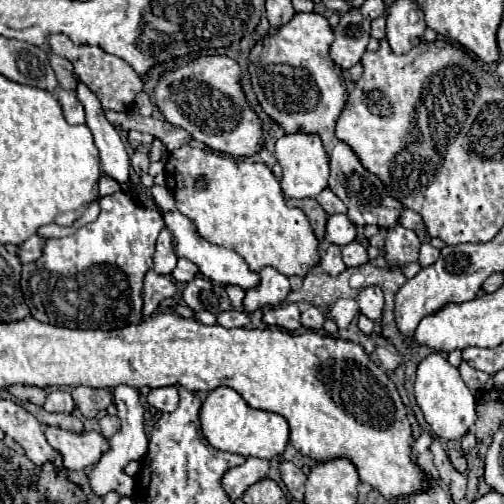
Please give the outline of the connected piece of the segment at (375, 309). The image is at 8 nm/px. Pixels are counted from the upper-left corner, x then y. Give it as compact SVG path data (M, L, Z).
M365 287L361 289L361 293L357 295L357 303L361 313L371 319L371 321L381 321L381 313L383 313L383 291L379 287Z

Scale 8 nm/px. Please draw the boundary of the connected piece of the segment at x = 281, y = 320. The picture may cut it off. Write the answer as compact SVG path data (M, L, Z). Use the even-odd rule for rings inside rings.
M291 303L291 305L279 305L279 307L267 309L263 315L263 321L269 327L281 327L287 331L297 331L301 327L299 315L301 315L299 307L295 303Z

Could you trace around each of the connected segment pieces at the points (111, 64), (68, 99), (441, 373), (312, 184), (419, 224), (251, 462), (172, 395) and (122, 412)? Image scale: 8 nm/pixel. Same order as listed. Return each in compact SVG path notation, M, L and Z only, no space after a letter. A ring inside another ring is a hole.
M51 35L49 37L49 47L55 55L65 57L73 63L75 67L75 75L97 95L99 103L103 109L111 109L111 111L133 111L131 107L135 105L135 95L143 91L143 83L137 77L137 73L133 71L133 67L115 57L105 53L101 47L91 47L91 45L75 45L67 35Z
M59 89L57 99L59 99L61 107L63 107L63 115L65 115L67 123L71 123L71 125L85 123L85 111L83 111L81 101L75 97L75 93L65 91L65 89Z
M431 353L419 363L415 373L415 399L433 433L441 439L461 439L477 419L473 393L463 383L459 369L453 367L443 355L439 357L439 353Z
M287 133L277 139L275 143L275 157L277 163L283 167L283 179L281 189L285 197L317 197L325 187L329 179L329 159L327 151L315 133Z
M405 209L405 211L403 211L403 215L401 215L401 219L399 219L399 225L407 227L407 229L413 229L413 231L419 235L419 239L421 239L423 243L427 243L427 241L429 241L427 227L425 227L425 223L423 223L421 215L417 215L415 211Z
M249 457L243 465L239 467L231 467L229 471L225 471L221 485L225 489L225 493L229 495L231 501L239 499L253 483L261 481L269 471L269 461L267 459L257 459L257 457Z
M157 387L147 395L147 403L163 413L175 411L179 403L179 393L177 387Z
M117 385L109 389L113 395L113 403L117 407L117 417L121 419L121 431L109 439L111 449L101 457L99 463L91 467L91 487L97 495L105 495L109 491L117 491L119 495L133 495L133 479L123 473L123 467L129 461L141 461L147 455L147 437L143 429L143 415L145 415L145 405L139 395L139 389L129 387L129 385Z

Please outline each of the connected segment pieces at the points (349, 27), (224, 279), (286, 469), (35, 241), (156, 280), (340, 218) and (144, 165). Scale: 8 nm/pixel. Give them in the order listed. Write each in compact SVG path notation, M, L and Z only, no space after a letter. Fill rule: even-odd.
M349 9L341 15L339 25L335 27L335 41L331 45L331 59L343 69L353 67L361 61L369 41L371 23L359 13L359 9Z
M177 209L175 211L165 211L163 213L163 221L165 221L165 227L169 229L169 233L173 235L173 247L175 247L175 255L177 257L185 257L189 259L191 263L197 265L197 269L201 271L201 275L205 275L205 279L213 279L215 283L221 283L221 285L239 285L243 289L249 289L249 287L255 287L259 283L259 275L251 269L247 269L247 263L231 249L225 249L221 245L213 245L209 241L205 241L193 221L185 215L181 215Z
M281 461L279 471L281 471L281 481L289 489L291 497L297 501L303 501L303 485L307 481L307 475L291 461Z
M33 235L31 239L27 239L23 245L19 245L19 259L21 263L31 263L37 261L41 257L41 251L45 249L45 237Z
M147 271L145 275L145 289L143 289L143 317L149 317L155 313L159 303L167 297L175 295L175 283L171 277L157 275L155 271Z
M331 215L327 219L325 241L341 245L341 247L355 241L355 225L347 219L347 215Z
M135 151L133 157L131 157L131 165L133 165L137 175L145 175L147 169L149 169L149 155L141 153L141 151Z

